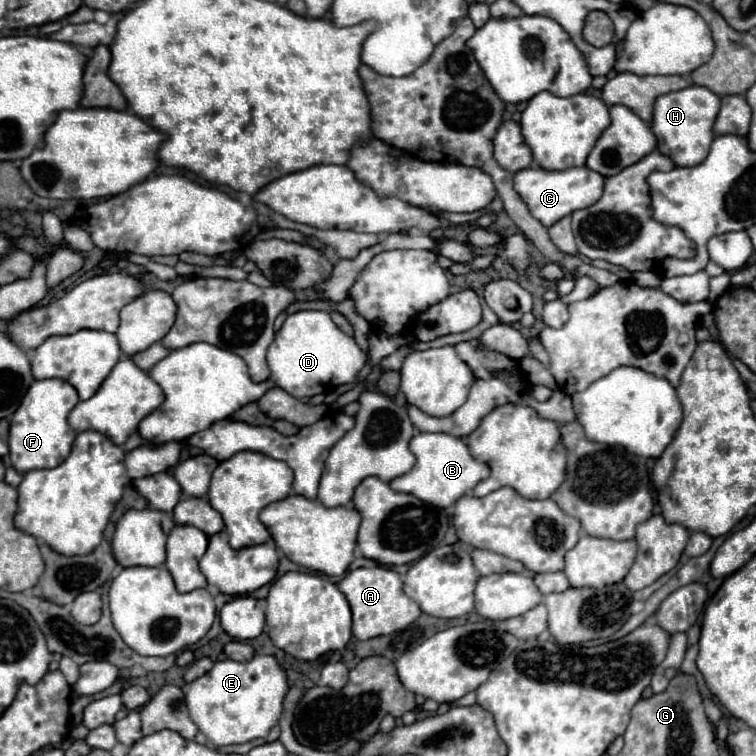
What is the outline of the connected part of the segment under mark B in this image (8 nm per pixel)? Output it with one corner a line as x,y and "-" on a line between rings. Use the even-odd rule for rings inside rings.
417,433
409,441
409,449
413,455
417,455
415,467
409,473
393,479
389,487
393,491
413,493
415,497
421,497
421,501
429,501
429,505
447,509
455,505
455,501
471,491
479,481
489,477
489,467
473,459
465,441
459,437
451,437
447,433

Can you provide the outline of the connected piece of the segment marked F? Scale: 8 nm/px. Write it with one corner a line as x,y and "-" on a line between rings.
63,379
35,381
29,387
9,427
9,455
19,473
27,473
31,469
53,469
65,461
75,441
75,431
69,427
67,415
77,403
77,391

